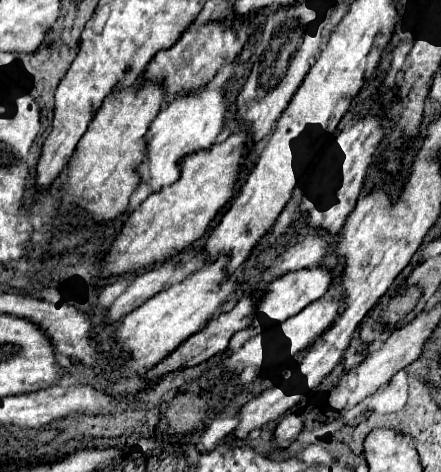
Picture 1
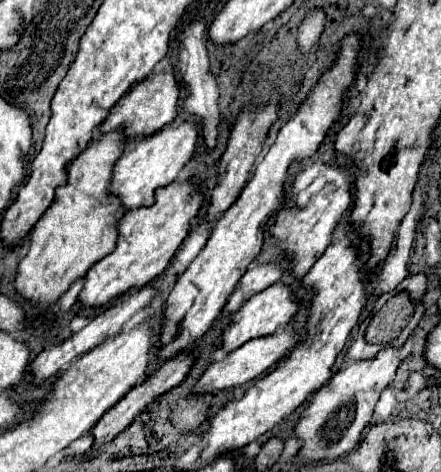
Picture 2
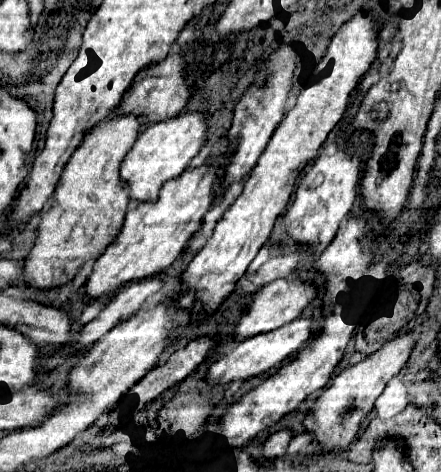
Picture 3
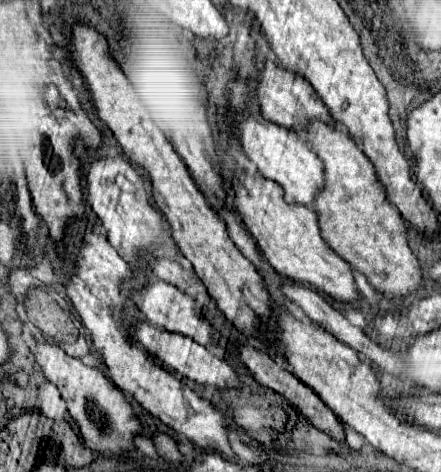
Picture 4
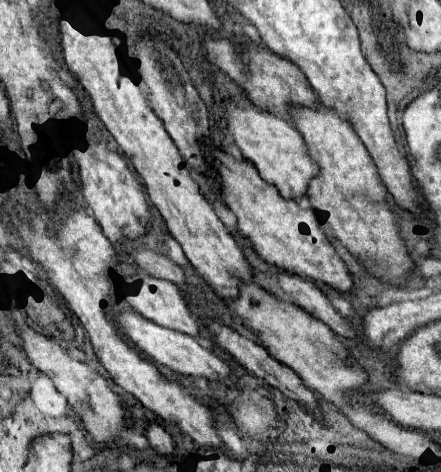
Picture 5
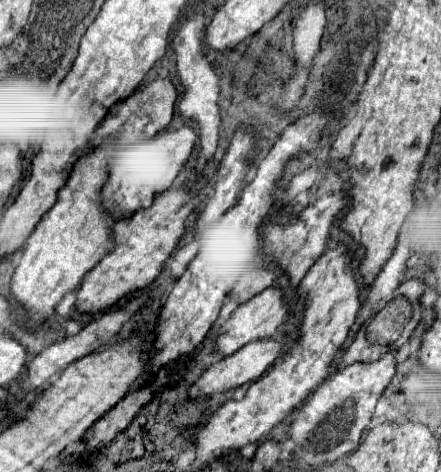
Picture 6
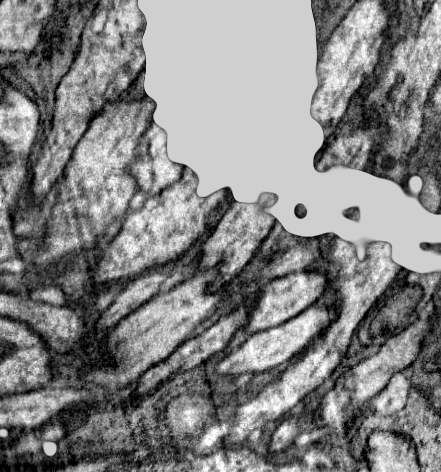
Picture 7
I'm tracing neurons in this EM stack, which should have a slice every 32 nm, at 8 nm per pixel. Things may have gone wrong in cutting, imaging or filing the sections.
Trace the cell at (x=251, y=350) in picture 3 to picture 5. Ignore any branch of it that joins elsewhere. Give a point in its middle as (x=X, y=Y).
(x=181, y=354)

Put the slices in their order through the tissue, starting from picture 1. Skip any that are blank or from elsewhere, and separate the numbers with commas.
1, 7, 5, 3, 4, 2, 6

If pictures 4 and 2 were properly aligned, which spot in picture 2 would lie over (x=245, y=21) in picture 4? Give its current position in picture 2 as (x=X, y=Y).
(x=195, y=21)

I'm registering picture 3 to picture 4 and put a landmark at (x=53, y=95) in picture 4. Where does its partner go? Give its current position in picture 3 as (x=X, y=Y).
(x=387, y=95)

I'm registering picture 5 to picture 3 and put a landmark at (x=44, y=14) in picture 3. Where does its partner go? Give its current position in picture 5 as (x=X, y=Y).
(x=396, y=14)

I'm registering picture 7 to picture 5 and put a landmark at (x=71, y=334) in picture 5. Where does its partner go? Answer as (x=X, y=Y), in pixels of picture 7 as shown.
(x=369, y=334)

